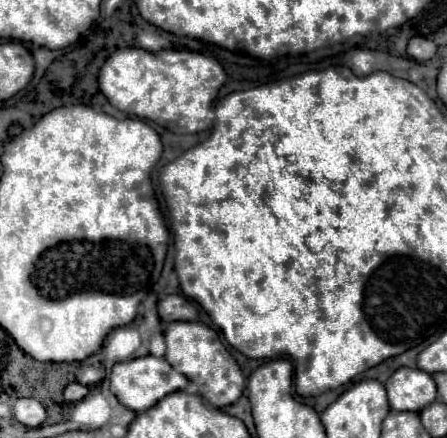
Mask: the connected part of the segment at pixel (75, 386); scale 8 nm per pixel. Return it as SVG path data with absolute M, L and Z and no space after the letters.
M70 383L66 389L64 389L64 399L66 401L80 401L82 397L88 395L88 387L80 385L80 383Z

